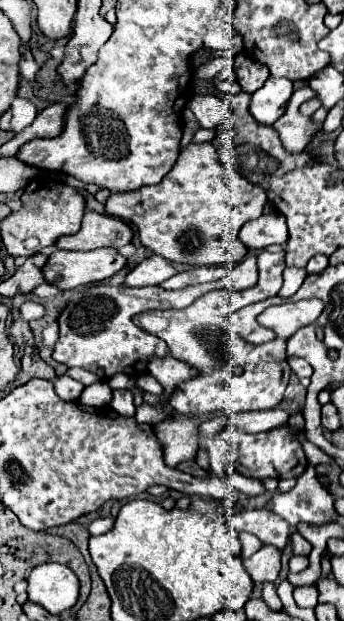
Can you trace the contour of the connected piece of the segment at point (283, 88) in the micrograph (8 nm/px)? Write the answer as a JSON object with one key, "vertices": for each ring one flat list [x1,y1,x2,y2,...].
{"vertices":[[270,76,264,86,252,94,250,114,260,124,274,124,286,112,286,104,292,92,294,86,288,78]]}

